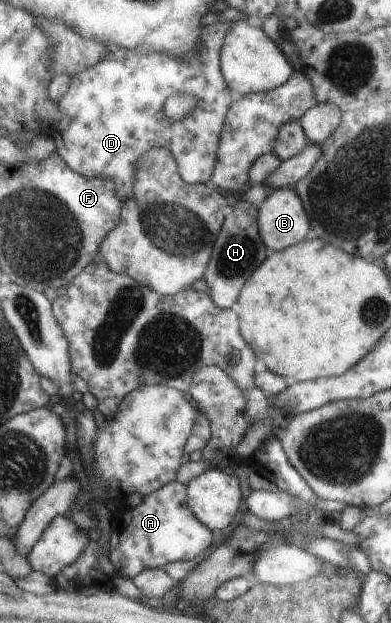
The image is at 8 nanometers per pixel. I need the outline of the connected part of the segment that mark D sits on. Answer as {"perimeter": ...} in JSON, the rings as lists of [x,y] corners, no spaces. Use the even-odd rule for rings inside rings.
{"perimeter":[[[217,22],[204,25],[196,44],[184,52],[182,56],[170,56],[164,52],[148,52],[140,54],[136,50],[124,50],[115,48],[110,54],[96,64],[80,70],[70,80],[68,90],[57,100],[60,110],[60,120],[54,129],[50,129],[48,135],[55,141],[56,154],[61,161],[76,172],[92,178],[102,176],[110,178],[114,182],[116,196],[123,201],[130,196],[132,186],[132,166],[134,162],[150,149],[164,148],[174,157],[177,173],[181,179],[188,184],[207,183],[210,173],[216,164],[215,150],[224,124],[224,117],[228,103],[230,102],[230,91],[218,68],[218,53],[222,36],[226,32],[228,22]],[[174,92],[194,93],[198,98],[196,108],[186,114],[184,118],[176,122],[168,122],[162,114],[162,102],[174,94]]]}

